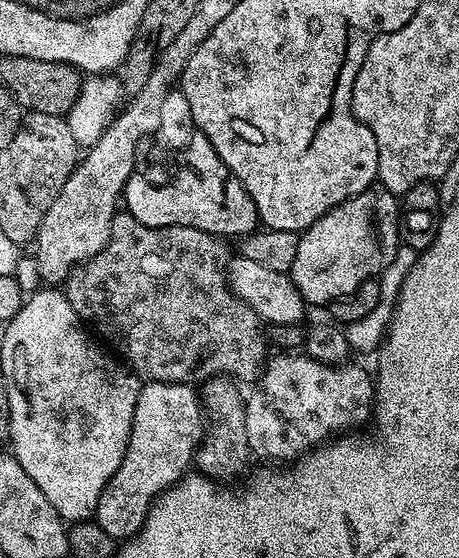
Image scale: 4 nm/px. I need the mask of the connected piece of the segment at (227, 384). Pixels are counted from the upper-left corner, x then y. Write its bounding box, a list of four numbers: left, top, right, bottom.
[196,374,252,482]

